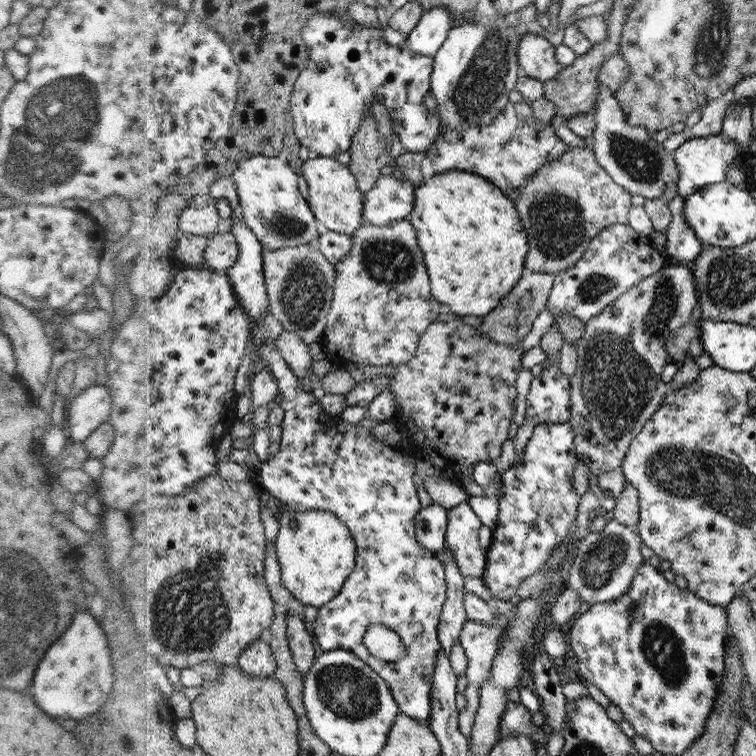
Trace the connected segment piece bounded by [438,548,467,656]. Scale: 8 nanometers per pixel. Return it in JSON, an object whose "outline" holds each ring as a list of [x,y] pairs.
{"outline":[[[442,550],[446,554],[444,559],[445,582],[448,584],[448,596],[441,611],[438,635],[440,636],[441,649],[449,656],[452,646],[459,643],[460,633],[467,622],[463,606],[464,578],[452,559],[450,551]]]}

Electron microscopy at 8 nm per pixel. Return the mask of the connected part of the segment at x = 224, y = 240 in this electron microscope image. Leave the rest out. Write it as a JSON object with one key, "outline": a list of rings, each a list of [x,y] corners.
{"outline":[[[233,232],[218,233],[206,253],[207,267],[219,272],[227,272],[240,258],[241,247]]]}

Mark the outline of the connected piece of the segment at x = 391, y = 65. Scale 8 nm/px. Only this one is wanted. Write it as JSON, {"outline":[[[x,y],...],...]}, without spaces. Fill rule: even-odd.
{"outline":[[[318,13],[304,27],[304,40],[310,46],[308,67],[298,79],[296,90],[288,98],[295,121],[295,135],[300,143],[311,150],[312,155],[334,157],[353,148],[354,138],[365,126],[369,113],[374,112],[376,102],[383,103],[390,114],[392,130],[402,143],[404,151],[413,153],[426,152],[439,136],[441,118],[434,116],[424,104],[424,96],[430,92],[430,72],[432,57],[414,53],[406,43],[394,46],[384,39],[384,35],[366,27],[352,18],[350,21],[338,13]]]}

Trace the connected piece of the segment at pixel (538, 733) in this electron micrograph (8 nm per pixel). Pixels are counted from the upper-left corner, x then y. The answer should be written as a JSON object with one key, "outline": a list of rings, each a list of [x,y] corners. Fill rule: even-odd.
{"outline":[[[509,701],[506,707],[507,710],[500,727],[500,738],[503,739],[510,735],[528,735],[532,741],[538,741],[538,746],[546,746],[548,736],[546,736],[544,728],[532,724],[531,712],[524,708],[522,703]]]}

